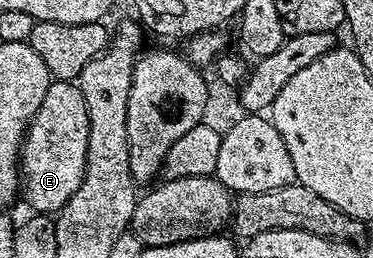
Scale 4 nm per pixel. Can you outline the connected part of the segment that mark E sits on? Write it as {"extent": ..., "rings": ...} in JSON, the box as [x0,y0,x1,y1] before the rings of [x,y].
{"extent":[20,81,90,213],"rings":[[[53,81],[20,144],[22,199],[24,195],[33,212],[58,213],[70,201],[74,189],[82,185],[89,135],[90,117],[86,117],[86,101],[79,86],[72,81]]]}

